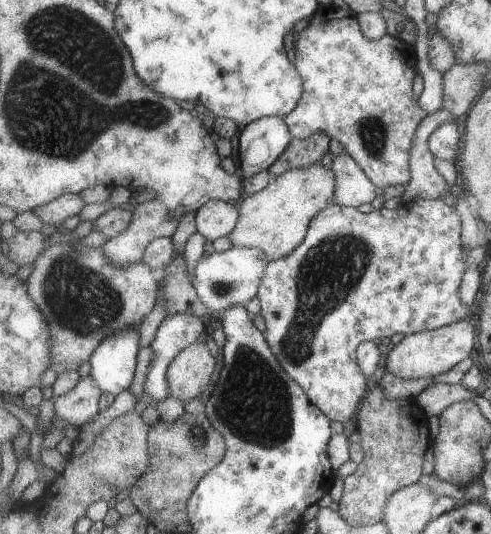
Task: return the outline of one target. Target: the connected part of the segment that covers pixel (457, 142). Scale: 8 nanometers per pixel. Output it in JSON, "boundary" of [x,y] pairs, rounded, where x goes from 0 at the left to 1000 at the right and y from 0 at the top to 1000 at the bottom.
{"boundary":[[[927,227],[904,230],[900,238],[892,238],[872,264],[872,275],[886,296],[921,305],[935,298],[941,272],[941,245]]]}

